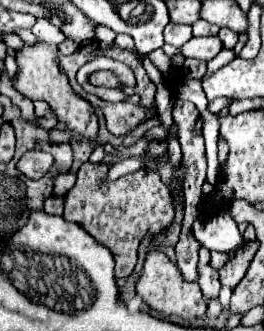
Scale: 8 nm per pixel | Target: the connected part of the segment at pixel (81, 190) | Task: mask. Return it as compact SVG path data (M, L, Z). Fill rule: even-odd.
M82 164L74 188L64 198L64 218L80 224L90 236L110 248L116 260L116 278L128 278L136 266L140 240L146 234L158 234L168 228L174 218L174 206L156 170L144 168L114 182L104 182L108 168L110 164Z

